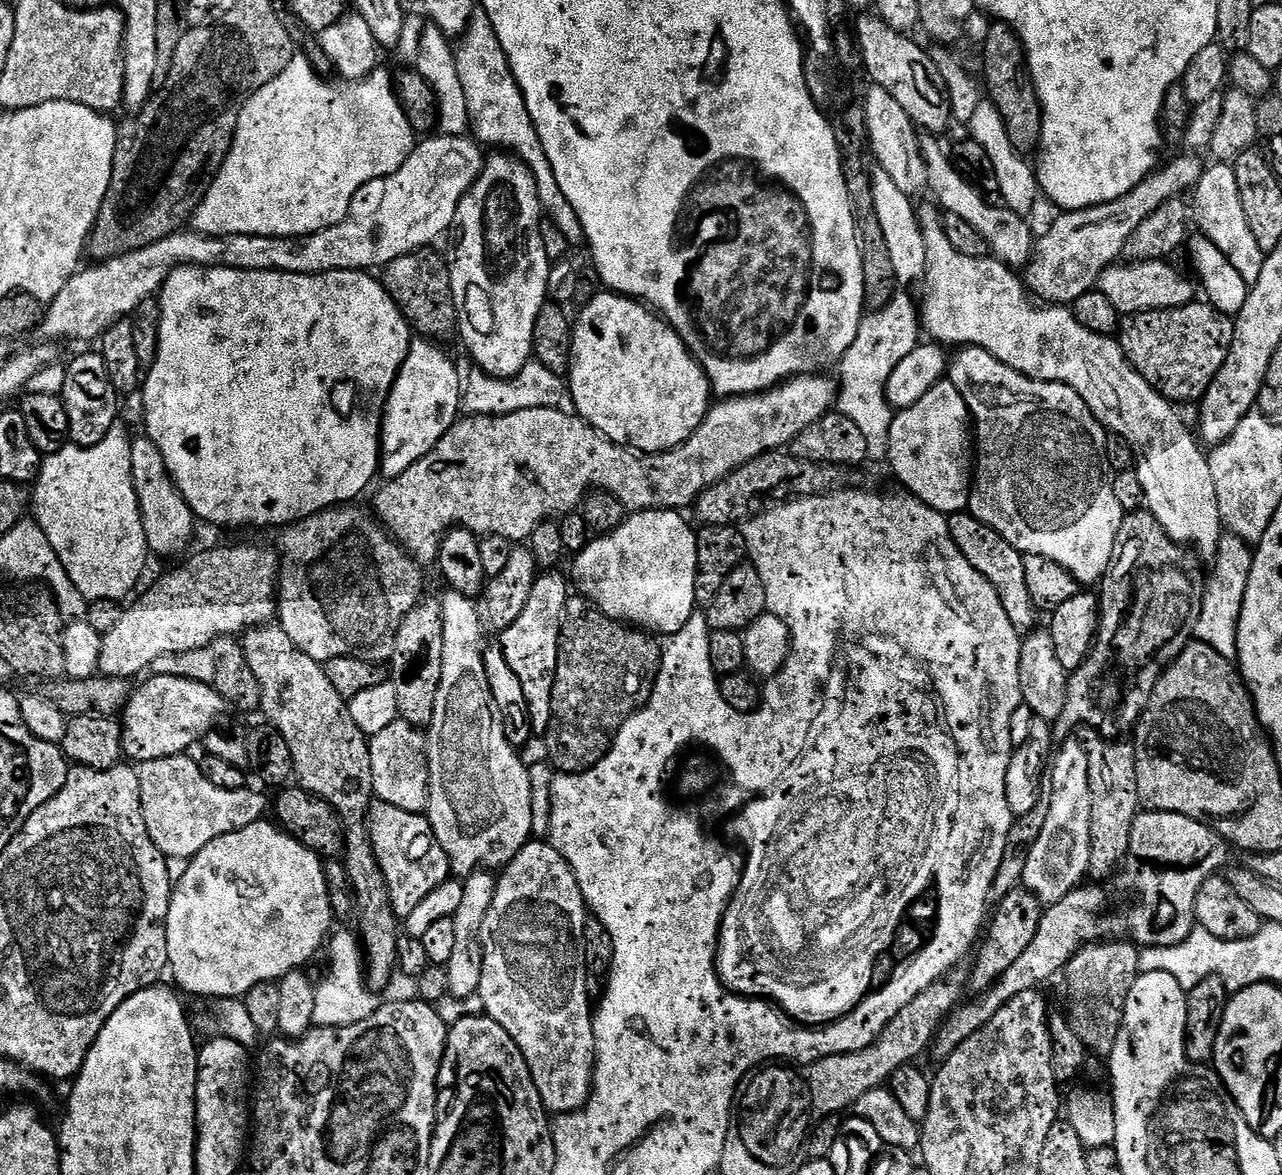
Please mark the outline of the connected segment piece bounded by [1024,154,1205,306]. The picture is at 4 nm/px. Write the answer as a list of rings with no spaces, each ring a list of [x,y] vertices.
[[[1186,154],[1177,160],[1172,160],[1164,169],[1153,171],[1147,176],[1134,191],[1118,198],[1109,204],[1099,204],[1098,207],[1073,209],[1060,214],[1060,218],[1047,230],[1046,234],[1037,239],[1033,256],[1030,263],[1024,270],[1024,282],[1029,293],[1038,297],[1043,303],[1054,306],[1068,306],[1077,298],[1081,297],[1084,291],[1091,291],[1100,279],[1101,273],[1113,262],[1121,259],[1126,242],[1158,206],[1162,206],[1168,200],[1183,197],[1189,190],[1195,189],[1196,183],[1204,173],[1205,165],[1200,164],[1200,156],[1196,154]]]

